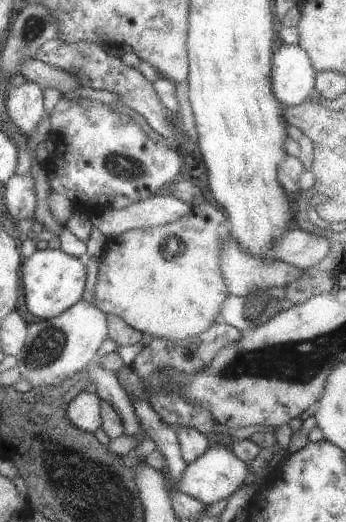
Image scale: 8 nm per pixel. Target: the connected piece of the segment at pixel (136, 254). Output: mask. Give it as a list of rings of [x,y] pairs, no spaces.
[[[204,201],[200,204],[194,205],[190,210],[173,220],[172,222],[167,222],[167,224],[161,224],[157,227],[143,227],[128,229],[122,234],[117,234],[114,239],[107,239],[104,253],[100,258],[99,267],[97,268],[97,278],[95,278],[94,288],[93,288],[93,302],[94,306],[97,306],[99,310],[105,312],[106,314],[113,314],[118,318],[121,318],[127,326],[137,330],[139,333],[147,334],[154,338],[163,338],[171,341],[182,341],[183,338],[195,337],[195,334],[203,332],[207,326],[211,325],[211,322],[219,319],[219,309],[223,304],[223,301],[228,297],[227,290],[225,290],[225,284],[223,284],[222,275],[219,274],[219,248],[221,248],[221,242],[225,238],[227,233],[227,222],[225,222],[226,216],[219,212],[219,208],[209,206],[210,202]]]

